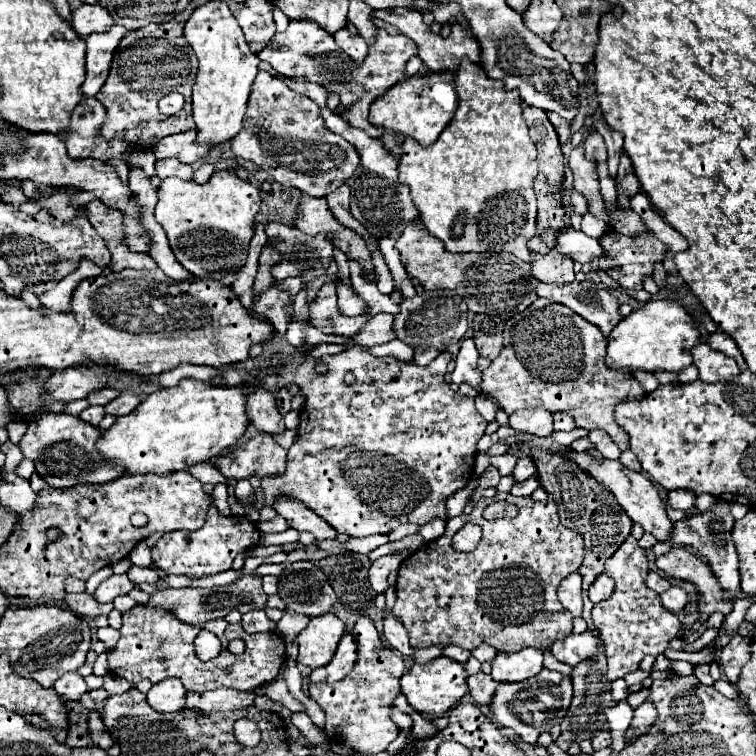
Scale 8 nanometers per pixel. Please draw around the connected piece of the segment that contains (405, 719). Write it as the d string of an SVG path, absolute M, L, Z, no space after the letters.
M392 708L390 718L400 726L400 730L402 730L402 732L410 732L410 730L412 730L412 718L410 718L410 714L400 712L398 708Z

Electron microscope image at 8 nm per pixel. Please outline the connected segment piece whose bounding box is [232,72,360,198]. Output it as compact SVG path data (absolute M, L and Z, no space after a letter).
M258 72L252 84L244 128L232 140L232 152L236 158L250 160L266 170L282 186L294 186L316 198L328 196L342 186L360 164L356 148L330 132L322 116L316 116L316 102L290 90L268 72Z

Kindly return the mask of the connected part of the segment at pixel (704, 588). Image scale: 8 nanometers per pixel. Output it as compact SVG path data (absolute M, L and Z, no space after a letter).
M676 546L670 552L662 554L660 558L656 558L656 566L658 570L666 572L670 578L680 582L690 582L696 586L698 610L704 616L710 616L714 612L728 616L732 612L734 600L732 598L724 600L726 592L718 584L712 568L704 560L688 552L686 548Z

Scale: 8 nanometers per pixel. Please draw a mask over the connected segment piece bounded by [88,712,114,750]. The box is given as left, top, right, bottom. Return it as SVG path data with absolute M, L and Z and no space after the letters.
M92 712L92 714L90 714L88 726L90 726L90 738L92 738L94 746L100 746L100 748L104 748L104 750L108 750L110 746L114 746L112 736L108 736L108 732L106 732L106 728L104 728L104 722L102 722L102 718L100 718L100 712Z

